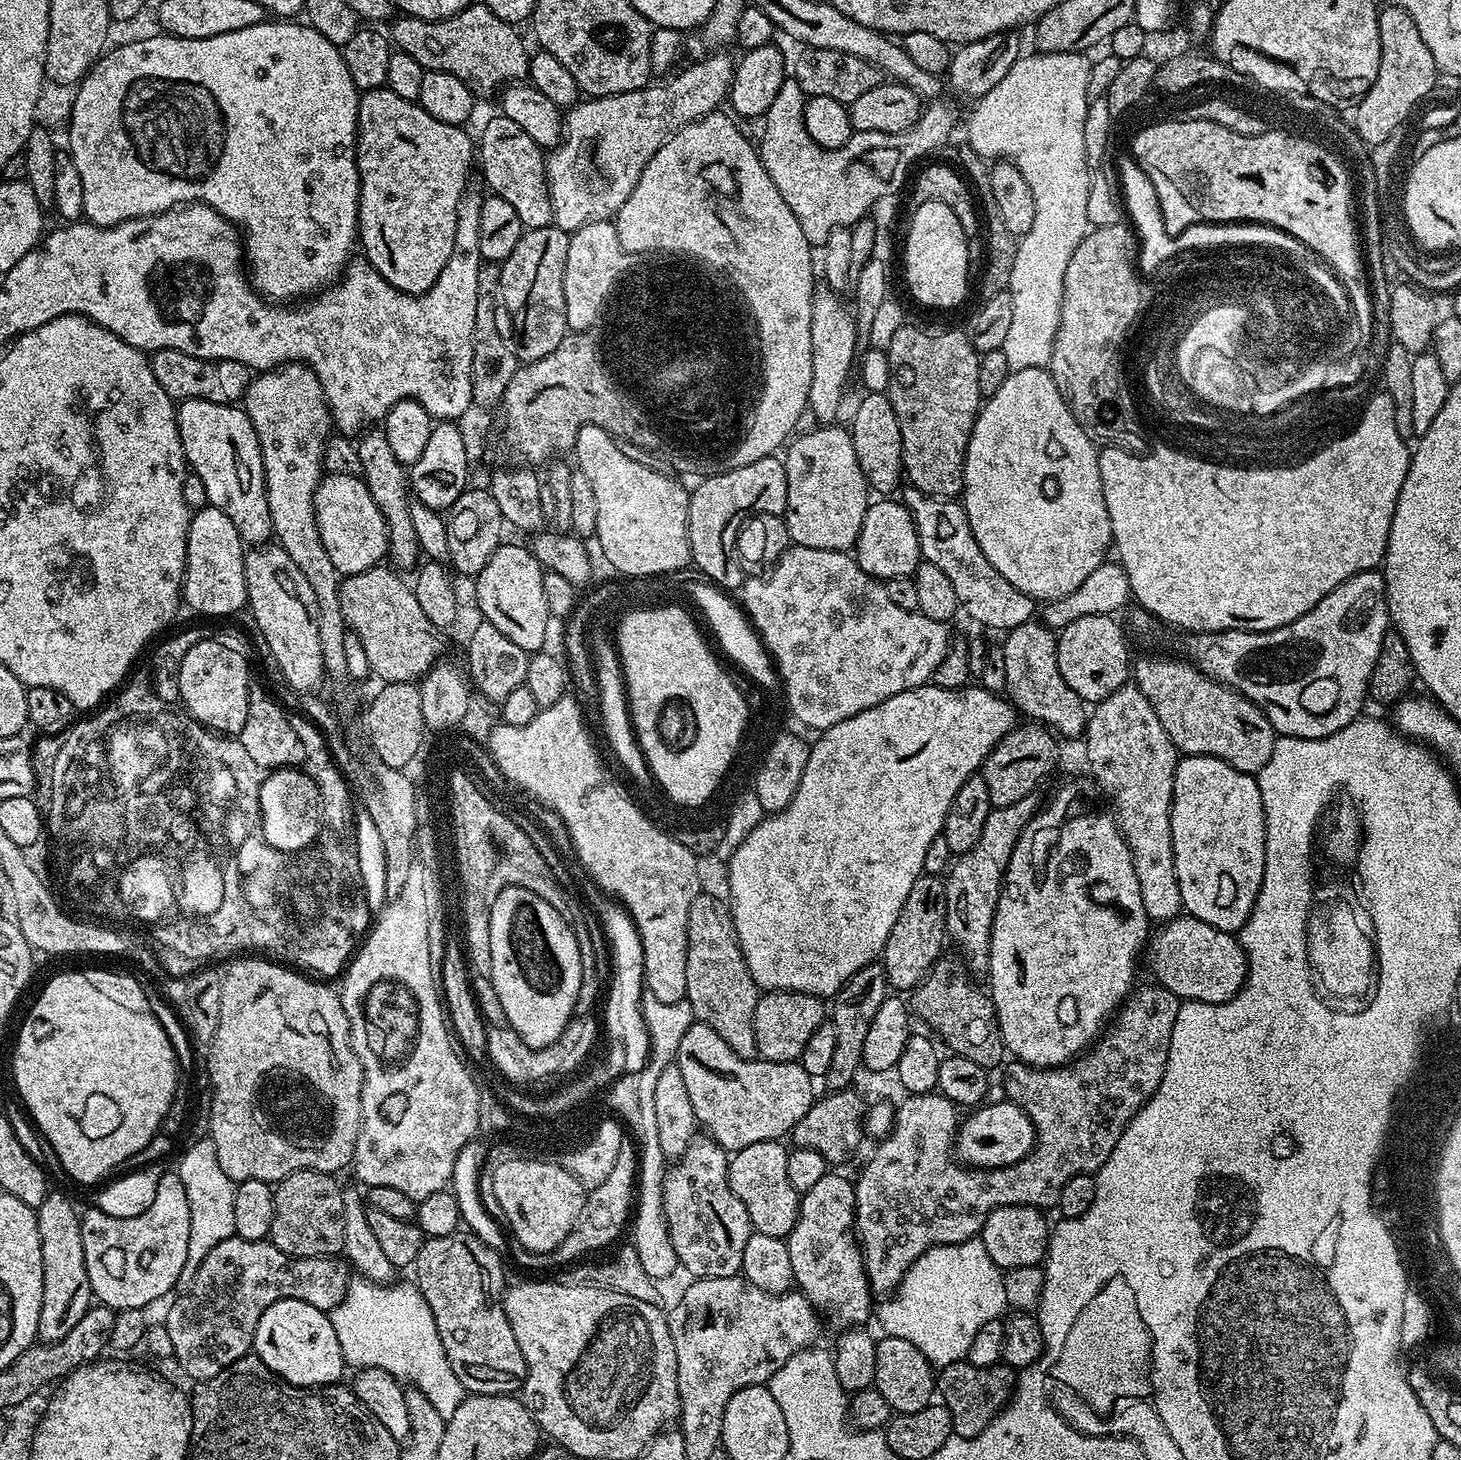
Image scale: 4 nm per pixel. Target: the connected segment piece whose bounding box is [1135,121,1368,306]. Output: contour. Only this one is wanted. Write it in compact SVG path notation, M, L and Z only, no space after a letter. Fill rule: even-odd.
M1190 121L1181 126L1152 128L1150 134L1146 134L1136 141L1135 153L1140 169L1150 178L1150 182L1158 194L1161 212L1168 218L1172 218L1175 212L1180 215L1173 224L1171 221L1170 228L1173 233L1183 232L1188 225L1201 222L1255 222L1257 225L1269 225L1294 237L1298 242L1302 242L1310 251L1316 252L1325 264L1332 268L1333 273L1344 276L1342 282L1346 284L1348 289L1352 289L1350 298L1357 306L1366 303L1364 301L1368 298L1368 280L1364 277L1364 260L1360 257L1362 245L1352 241L1352 224L1348 224L1348 184L1344 184L1344 171L1341 168L1336 168L1336 160L1332 160L1332 156L1327 156L1325 152L1320 152L1320 148L1312 148L1312 144L1304 144L1304 140L1288 140L1288 136L1283 136L1280 133L1257 136L1237 133L1231 136L1231 134L1224 132L1224 128L1201 126L1198 121Z

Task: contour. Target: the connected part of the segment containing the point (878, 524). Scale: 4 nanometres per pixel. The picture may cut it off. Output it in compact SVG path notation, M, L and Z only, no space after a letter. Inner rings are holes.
M880 498L869 503L866 518L862 518L862 530L856 539L854 559L862 570L878 581L912 576L922 563L918 546L918 530L911 510L896 498Z

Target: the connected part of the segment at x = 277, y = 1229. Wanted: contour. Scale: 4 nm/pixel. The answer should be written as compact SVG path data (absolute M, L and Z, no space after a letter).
M298 1170L282 1178L274 1188L274 1222L268 1236L270 1243L291 1256L339 1257L344 1251L342 1230L342 1184L335 1175L318 1170Z

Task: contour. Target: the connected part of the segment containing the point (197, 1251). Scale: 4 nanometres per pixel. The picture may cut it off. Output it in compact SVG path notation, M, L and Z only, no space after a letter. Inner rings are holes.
M211 1138L196 1140L180 1156L178 1171L182 1178L182 1186L186 1186L186 1198L190 1202L190 1246L186 1246L186 1266L182 1266L182 1274L178 1274L178 1285L192 1286L196 1283L198 1266L202 1266L206 1254L218 1246L218 1242L226 1242L226 1238L236 1235L234 1230L234 1194L236 1193L237 1181L231 1180L222 1170L218 1162L218 1150L214 1150L214 1142Z

